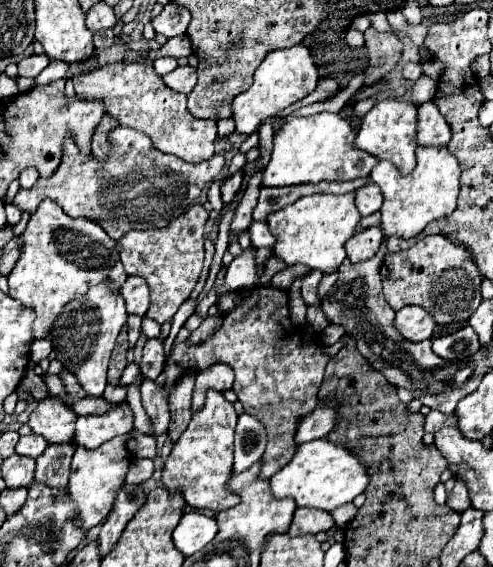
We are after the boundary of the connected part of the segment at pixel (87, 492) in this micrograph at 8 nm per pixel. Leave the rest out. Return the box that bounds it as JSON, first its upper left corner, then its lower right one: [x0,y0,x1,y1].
[68,436,132,532]

